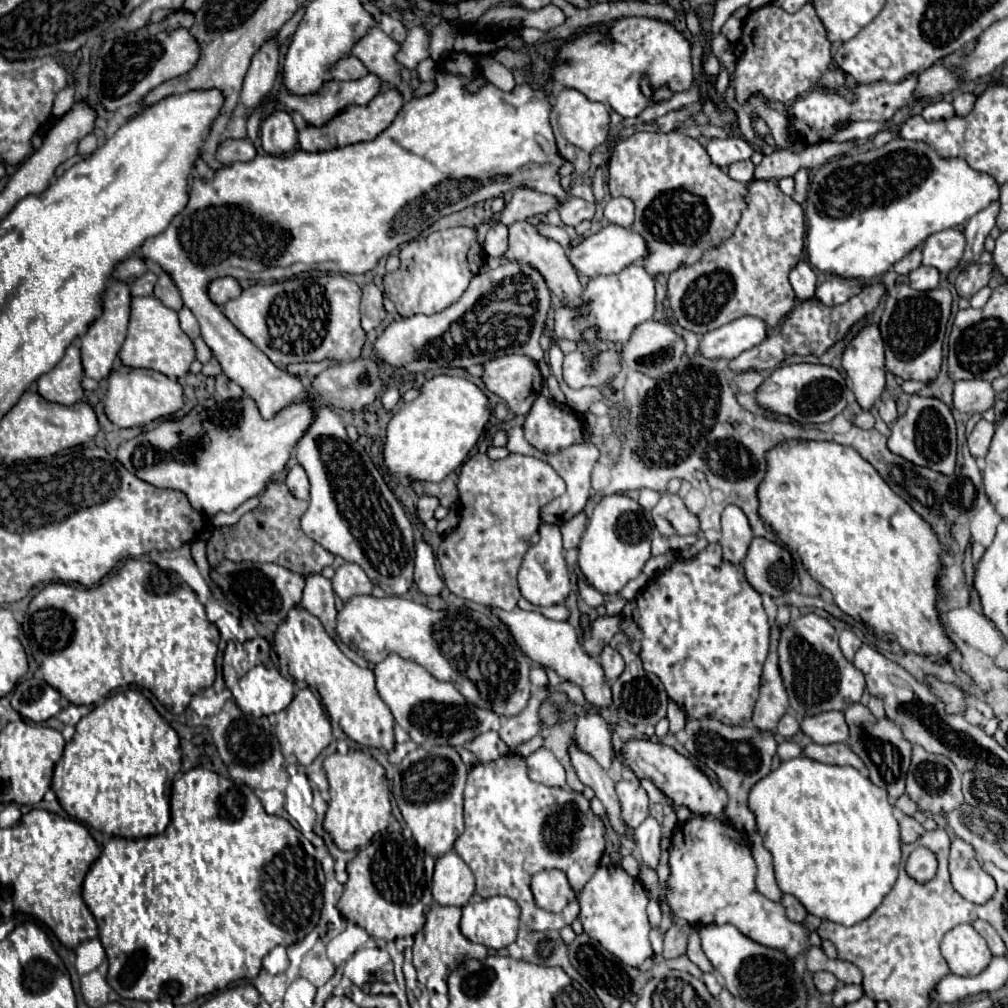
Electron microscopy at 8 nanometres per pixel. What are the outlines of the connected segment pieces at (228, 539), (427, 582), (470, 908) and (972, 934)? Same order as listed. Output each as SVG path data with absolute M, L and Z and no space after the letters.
M270 483L260 495L260 505L256 509L242 515L242 519L234 527L214 529L206 547L208 563L216 567L222 557L230 561L270 561L300 575L320 573L324 567L332 565L334 555L326 551L320 543L312 541L308 535L304 535L304 531L300 529L300 517L306 509L308 501L292 497L286 483Z
M422 541L416 543L416 571L414 571L414 583L418 585L420 593L424 595L440 595L444 581L436 571L434 565L434 553L432 547Z
M496 895L462 907L460 931L472 943L502 949L516 941L520 907L512 897Z
M956 925L942 939L942 955L954 975L974 977L982 973L992 961L986 941L972 925Z

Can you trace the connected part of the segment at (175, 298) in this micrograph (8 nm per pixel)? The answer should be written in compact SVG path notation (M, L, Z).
M164 271L158 275L158 283L156 283L154 295L156 295L166 307L170 307L170 309L174 309L174 311L180 311L180 309L184 307L178 287L174 285L172 277L170 277L168 273L164 273Z

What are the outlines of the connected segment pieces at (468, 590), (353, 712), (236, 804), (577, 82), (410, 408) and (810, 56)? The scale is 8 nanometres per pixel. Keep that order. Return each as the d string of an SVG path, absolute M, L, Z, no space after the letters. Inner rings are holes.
M476 453L472 455L460 471L458 491L460 491L460 523L458 527L442 537L438 547L438 563L444 573L444 581L448 589L464 597L468 601L486 605L486 607L500 607L500 609L514 609L520 595L518 589L518 569L522 565L524 553L530 547L530 537L538 531L540 525L540 509L548 505L548 501L556 499L564 493L566 485L560 475L544 461L526 455L508 455L506 459L492 461L490 457Z
M302 605L290 609L288 617L278 625L274 633L274 651L280 665L288 665L288 673L296 681L303 682L320 693L320 699L332 721L338 719L344 733L366 747L378 747L390 751L394 747L394 717L376 693L374 673L370 669L358 667L350 661L336 645L336 641L326 633L318 617L308 613Z
M196 767L178 777L172 783L172 797L170 797L172 821L166 827L164 833L148 837L148 839L122 839L112 837L102 855L96 859L96 863L90 867L84 879L82 897L88 909L92 911L100 941L104 931L104 951L108 955L108 985L124 999L138 999L138 1001L168 1001L172 1005L184 1005L194 1001L196 997L210 995L214 991L226 989L230 983L238 979L254 979L258 971L262 969L264 955L274 949L276 945L292 945L300 939L304 939L320 921L320 909L322 909L322 887L316 879L316 861L314 861L314 845L298 831L294 829L286 819L268 815L260 803L260 799L254 795L254 791L248 785L234 785L234 781L224 779L222 775L216 775L214 771Z
M622 17L610 27L610 35L598 31L582 35L572 43L564 43L558 59L564 63L552 71L554 81L584 93L590 101L606 103L616 113L630 119L654 105L640 89L644 75L648 75L652 91L668 87L672 93L688 91L694 79L690 45L684 35L674 25L650 17Z
M438 375L422 385L418 399L396 409L386 427L384 439L384 463L396 479L432 481L438 483L452 471L456 471L490 419L492 407L488 397L468 379Z
M774 3L750 11L742 23L740 43L744 51L736 59L732 77L734 97L740 105L746 105L754 95L760 95L764 101L786 103L814 87L840 91L846 85L844 73L832 63L832 43L826 37L826 29L810 3L796 13L786 13Z

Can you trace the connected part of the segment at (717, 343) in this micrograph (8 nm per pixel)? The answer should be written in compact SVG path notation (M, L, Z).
M740 317L728 325L708 331L702 337L700 353L708 359L734 359L740 353L760 345L766 335L768 329L764 321L758 317Z

